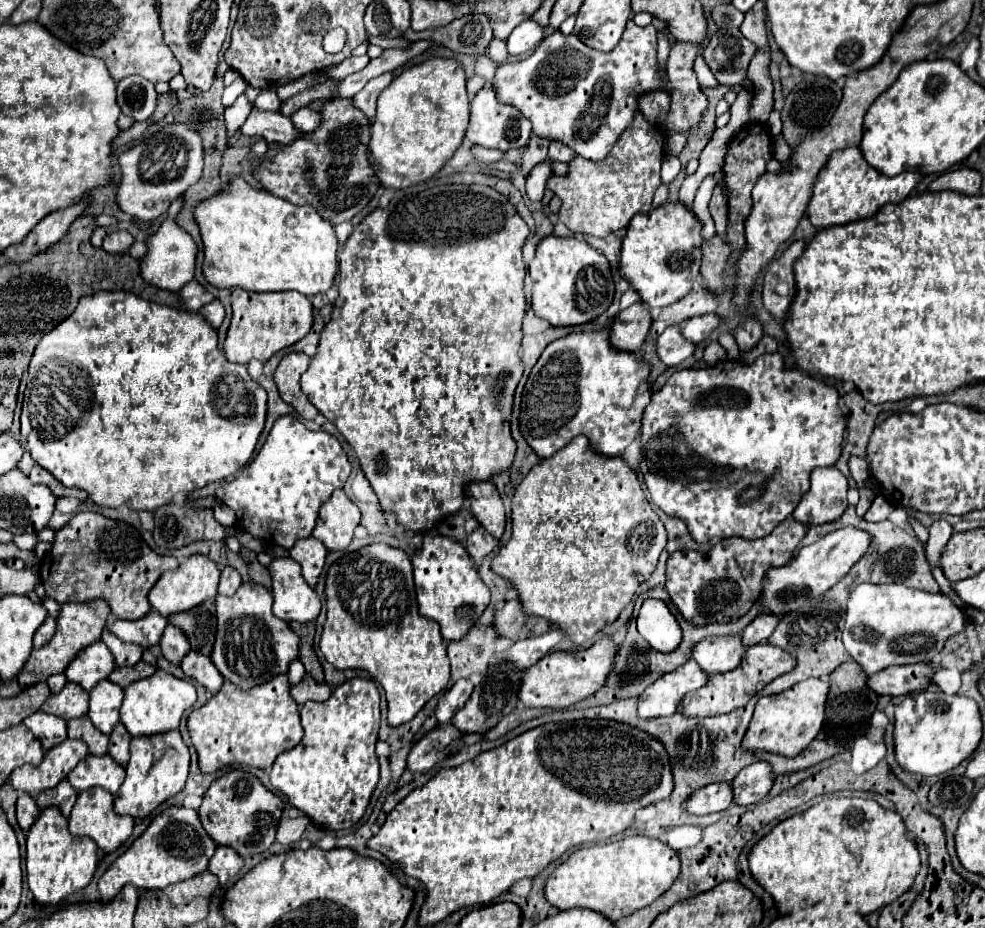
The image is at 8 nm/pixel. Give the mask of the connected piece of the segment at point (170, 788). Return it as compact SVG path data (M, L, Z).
M168 731L168 735L152 735L152 739L132 739L126 779L114 797L116 813L148 817L160 803L164 803L184 787L188 765L190 753L180 737L180 731Z

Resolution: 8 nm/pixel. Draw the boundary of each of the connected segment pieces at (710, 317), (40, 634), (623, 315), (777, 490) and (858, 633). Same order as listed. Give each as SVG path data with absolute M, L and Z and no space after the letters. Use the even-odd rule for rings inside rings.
M706 313L706 315L688 319L682 325L682 335L692 343L702 343L702 341L708 341L708 337L716 327L718 327L718 317L714 317L714 313Z
M46 617L46 623L44 623L44 625L36 631L36 635L34 635L34 647L38 649L38 647L46 645L46 643L52 639L54 631L56 631L56 619L54 619L54 617Z
M634 303L614 317L610 325L610 345L618 351L636 353L640 351L650 325L652 319L648 307L644 307L644 303Z
M770 353L770 355L760 355L752 365L742 365L730 359L724 359L716 365L710 367L700 367L700 369L682 369L676 371L666 385L660 391L654 391L650 397L650 403L642 415L642 429L640 429L640 473L644 477L644 485L650 491L652 503L656 503L668 517L678 517L686 523L692 539L696 543L712 543L720 539L730 539L730 537L764 537L768 535L778 523L788 519L796 505L800 503L800 497L810 489L810 473L816 467L830 467L838 461L840 451L842 451L842 435L846 429L844 415L838 407L838 391L834 387L824 385L822 381L816 381L808 373L802 373L800 369L784 369L784 357L782 353Z
M862 583L848 597L842 643L864 673L874 675L888 665L930 661L942 651L946 639L962 629L962 611L944 593L928 593L898 583Z

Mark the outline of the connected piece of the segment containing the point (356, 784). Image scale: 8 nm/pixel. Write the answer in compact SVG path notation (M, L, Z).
M354 677L342 685L338 685L330 699L324 703L308 701L300 707L304 737L302 741L280 753L274 761L274 767L270 771L270 783L280 789L294 807L304 811L316 825L332 831L350 829L356 825L370 801L370 795L378 783L378 759L374 753L374 745L378 741L378 729L380 729L380 693L372 679Z

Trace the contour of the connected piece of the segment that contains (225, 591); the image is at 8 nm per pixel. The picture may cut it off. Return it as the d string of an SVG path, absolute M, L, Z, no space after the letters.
M224 567L222 571L222 577L220 577L220 587L218 587L218 593L220 595L234 595L236 589L242 585L242 577L236 569L232 567Z

